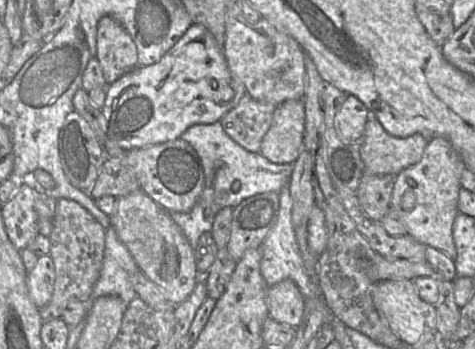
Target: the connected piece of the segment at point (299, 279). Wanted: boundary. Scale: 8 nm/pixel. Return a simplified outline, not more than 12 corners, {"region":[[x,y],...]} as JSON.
{"region":[[287,185],[277,221],[261,245],[268,286],[293,280],[306,299],[312,284],[292,225]]}

